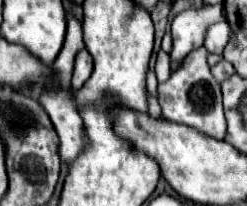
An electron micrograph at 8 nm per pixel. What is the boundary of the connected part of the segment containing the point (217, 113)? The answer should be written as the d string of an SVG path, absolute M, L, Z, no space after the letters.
M198 48L190 52L182 64L172 72L172 76L158 86L158 102L162 106L162 114L166 120L192 126L198 132L204 132L216 140L224 140L226 134L226 116L222 110L222 94L220 84L210 72L210 66L206 62L206 48Z

